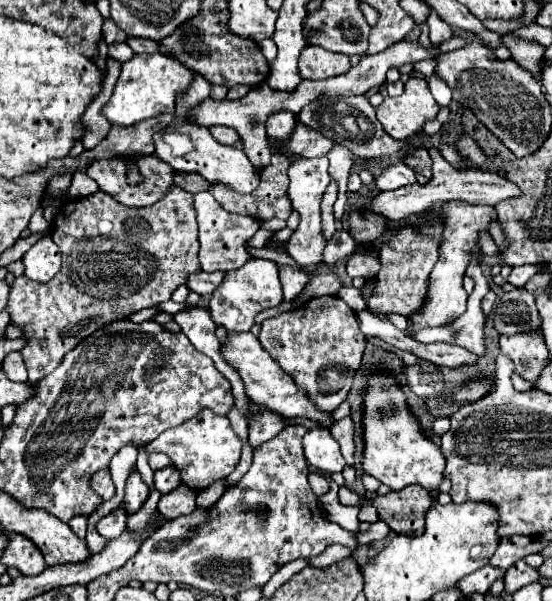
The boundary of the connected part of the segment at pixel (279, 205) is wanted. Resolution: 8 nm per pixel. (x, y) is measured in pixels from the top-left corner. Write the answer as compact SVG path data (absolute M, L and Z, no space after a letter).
M272 154L270 166L260 170L260 184L258 184L258 188L252 194L248 194L248 196L238 194L236 190L230 190L230 186L228 188L222 186L220 182L210 184L210 194L214 194L214 198L220 202L220 206L226 212L232 212L232 214L246 214L246 216L256 218L258 222L264 222L264 220L270 220L270 218L288 220L288 216L292 212L292 206L290 206L290 198L286 198L284 192L286 192L286 186L288 186L286 170L290 168L290 162L292 162L292 158L286 156L286 154Z

